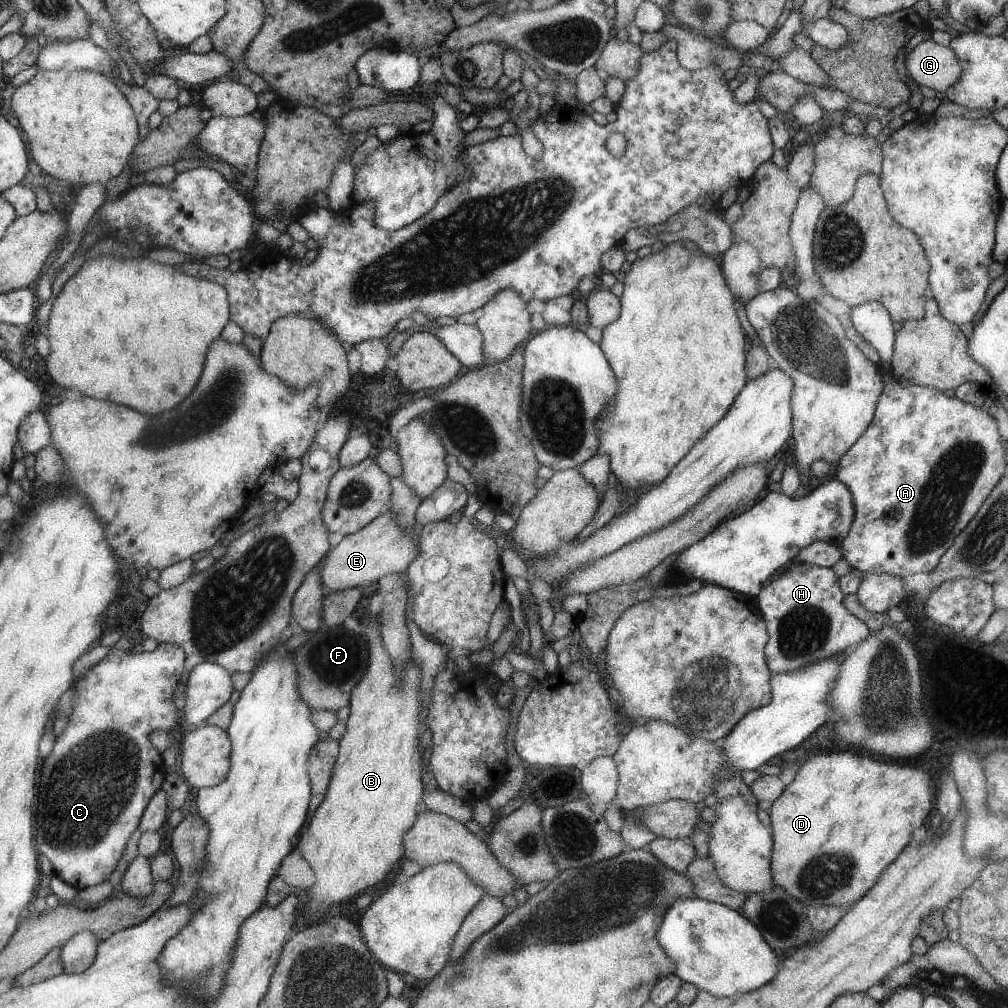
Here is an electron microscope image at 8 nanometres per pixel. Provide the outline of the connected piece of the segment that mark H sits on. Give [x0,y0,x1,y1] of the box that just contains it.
[755,560,870,674]

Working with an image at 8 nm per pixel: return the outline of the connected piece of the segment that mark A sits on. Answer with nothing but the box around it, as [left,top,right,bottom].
[836,379,1007,579]

